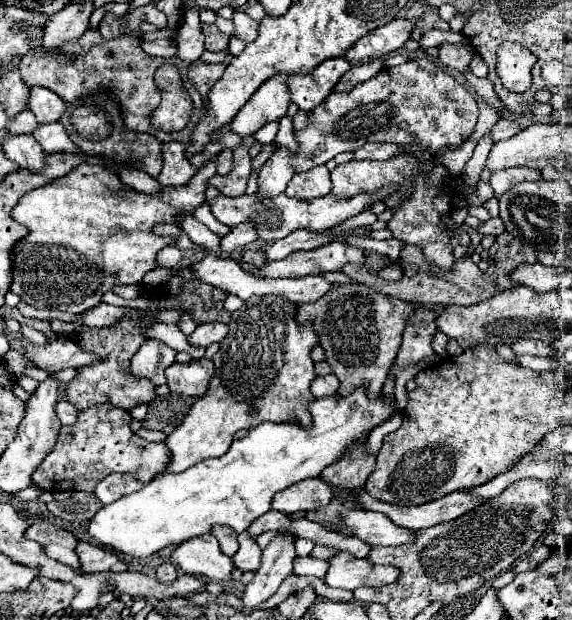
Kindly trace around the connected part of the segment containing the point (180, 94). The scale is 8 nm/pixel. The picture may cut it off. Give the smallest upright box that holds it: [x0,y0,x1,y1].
[150,65,190,133]

